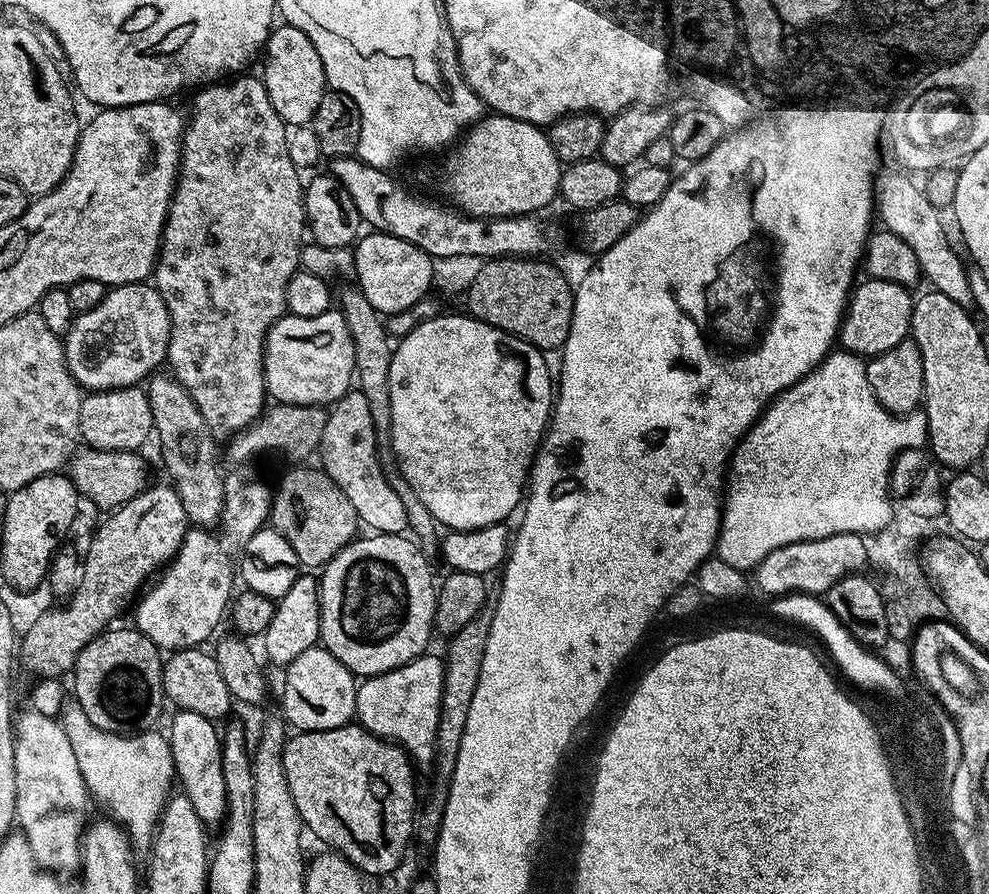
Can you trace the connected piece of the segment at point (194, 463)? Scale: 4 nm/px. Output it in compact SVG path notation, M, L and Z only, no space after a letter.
M160 370L148 376L146 391L150 410L152 411L152 426L155 439L160 439L160 456L168 467L171 483L176 493L182 498L182 506L186 510L189 521L195 527L205 530L219 525L220 515L224 513L224 478L225 473L220 472L220 456L216 453L218 437L212 433L210 426L206 426L206 418L202 418L202 410L194 406L194 398L185 390L179 382L167 371Z

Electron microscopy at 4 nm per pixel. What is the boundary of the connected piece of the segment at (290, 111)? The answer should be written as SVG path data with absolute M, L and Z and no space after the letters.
M281 23L269 31L268 40L264 43L263 60L262 79L266 86L266 94L270 94L270 102L276 113L284 119L285 125L311 125L314 110L318 110L318 102L322 102L328 88L322 58L318 58L318 50L314 50L314 42L310 42L310 38L306 38L302 30Z

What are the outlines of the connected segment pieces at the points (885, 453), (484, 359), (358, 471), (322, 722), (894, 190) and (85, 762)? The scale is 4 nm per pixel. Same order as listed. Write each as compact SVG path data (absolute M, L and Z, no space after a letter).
M829 352L813 372L781 392L761 412L739 449L733 452L715 555L727 566L752 570L771 551L790 543L847 532L879 531L894 516L890 481L897 456L908 448L923 449L927 442L928 420L923 411L909 412L906 416L887 412L874 398L874 390L870 390L865 361L852 352Z
M443 314L432 321L424 322L416 329L412 330L404 337L398 340L398 343L392 349L392 361L390 362L390 403L393 410L393 440L394 450L397 452L398 462L401 464L402 474L405 475L407 482L414 488L414 492L418 494L418 498L422 500L423 505L427 510L430 510L430 514L436 520L437 525L443 526L445 529L461 532L462 530L474 530L475 528L485 528L491 524L499 524L507 521L508 515L512 511L521 507L522 501L526 496L526 489L530 483L530 473L532 471L532 465L535 461L537 452L542 447L542 441L550 427L550 417L554 411L554 376L548 373L548 364L544 361L545 353L539 348L535 348L530 342L526 342L522 338L517 336L511 336L509 332L503 332L501 328L495 328L490 326L484 320L477 320L475 316L471 314L463 314L464 316L449 316L449 314Z
M350 390L341 400L328 408L326 430L322 430L322 442L318 449L319 463L334 482L350 498L350 506L354 506L359 523L365 529L386 536L401 535L408 528L405 507L401 499L383 473L376 449L374 421L370 418L370 409L366 402L366 394L359 390Z
M322 646L298 654L294 662L286 665L285 672L288 673L284 676L284 713L282 716L293 729L302 732L317 732L318 730L341 728L343 724L349 723L355 717L357 677L353 676L349 668L342 666L342 662L334 658L334 654L330 654Z
M881 171L874 181L874 208L878 213L879 223L914 250L923 279L928 279L935 291L946 294L946 298L954 298L954 302L958 302L963 308L971 309L972 284L968 281L968 272L964 269L963 262L944 233L944 224L940 221L941 209L931 204L923 187L919 183L916 185L911 175L895 171Z
M79 706L65 707L62 723L74 749L74 758L78 758L78 770L82 770L84 784L95 803L97 800L113 812L109 813L119 821L137 849L147 849L156 835L156 824L165 802L173 795L177 779L167 735L160 733L159 736L156 730L139 734L107 732L94 726Z

